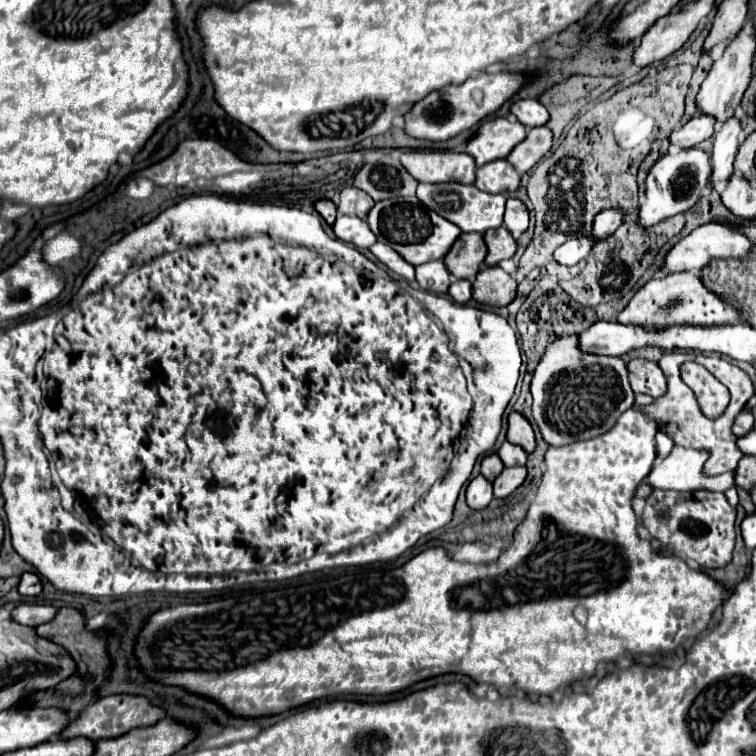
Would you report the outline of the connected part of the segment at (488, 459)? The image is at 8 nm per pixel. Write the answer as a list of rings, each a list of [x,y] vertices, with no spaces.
[[[495,452],[487,454],[487,456],[483,458],[483,462],[481,462],[481,474],[483,474],[489,482],[493,482],[493,480],[501,474],[503,468],[505,468],[505,466],[503,466],[501,458],[499,458]]]

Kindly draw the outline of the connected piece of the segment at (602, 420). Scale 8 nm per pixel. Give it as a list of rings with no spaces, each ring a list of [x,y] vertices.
[[[577,336],[557,338],[547,346],[545,356],[531,380],[533,418],[549,446],[565,446],[577,440],[601,436],[613,428],[617,418],[633,406],[633,390],[621,358],[589,356],[577,348]]]

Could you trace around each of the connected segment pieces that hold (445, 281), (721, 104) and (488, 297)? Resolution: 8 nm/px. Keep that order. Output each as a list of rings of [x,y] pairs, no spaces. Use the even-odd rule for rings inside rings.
[[[433,260],[433,262],[417,266],[417,282],[423,290],[445,294],[451,284],[451,274],[447,266],[443,264],[443,260]]]
[[[747,20],[747,24],[743,26],[743,30],[725,48],[721,60],[717,60],[713,64],[709,76],[701,84],[701,90],[697,94],[697,114],[707,114],[707,116],[713,116],[715,120],[723,120],[723,122],[729,120],[729,118],[733,118],[737,106],[741,104],[743,92],[747,90],[747,86],[751,82],[753,54],[755,54],[755,30],[753,30],[753,22]]]
[[[499,266],[481,270],[473,282],[473,298],[487,306],[507,306],[515,300],[517,282]]]

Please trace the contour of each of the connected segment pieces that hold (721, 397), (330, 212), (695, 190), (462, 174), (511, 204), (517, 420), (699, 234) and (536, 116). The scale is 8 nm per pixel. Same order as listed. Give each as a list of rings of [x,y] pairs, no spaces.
[[[681,364],[681,378],[695,392],[701,412],[707,418],[719,418],[729,404],[729,390],[717,382],[701,364]]]
[[[317,200],[317,202],[315,202],[315,208],[317,208],[317,212],[325,218],[327,224],[333,224],[333,222],[335,222],[335,212],[337,212],[337,208],[335,208],[335,204],[333,204],[331,200]]]
[[[697,148],[689,150],[669,150],[661,156],[651,172],[647,174],[647,190],[645,190],[645,204],[639,208],[637,226],[649,230],[659,222],[689,210],[705,190],[709,180],[709,156]]]
[[[405,150],[401,164],[417,182],[475,182],[475,160],[469,154],[441,150]]]
[[[509,198],[507,200],[507,210],[505,210],[505,228],[515,236],[519,238],[529,226],[529,212],[527,212],[527,206],[521,202],[521,200],[515,200],[515,198]]]
[[[519,412],[509,414],[509,430],[507,430],[507,440],[521,446],[527,454],[535,450],[535,434],[527,418],[523,418]]]
[[[705,224],[705,226],[699,226],[697,230],[693,230],[689,236],[681,238],[673,250],[667,254],[665,258],[665,266],[663,266],[663,272],[669,274],[669,272],[681,272],[681,270],[687,270],[687,266],[701,266],[705,268],[713,258],[721,258],[721,260],[729,260],[729,258],[737,258],[737,260],[745,260],[751,252],[753,244],[747,236],[735,232],[733,228],[725,228],[725,224]]]
[[[515,100],[511,104],[511,114],[521,122],[525,124],[527,128],[533,128],[533,126],[543,126],[547,124],[549,120],[549,114],[545,110],[545,106],[539,102],[539,100]]]

